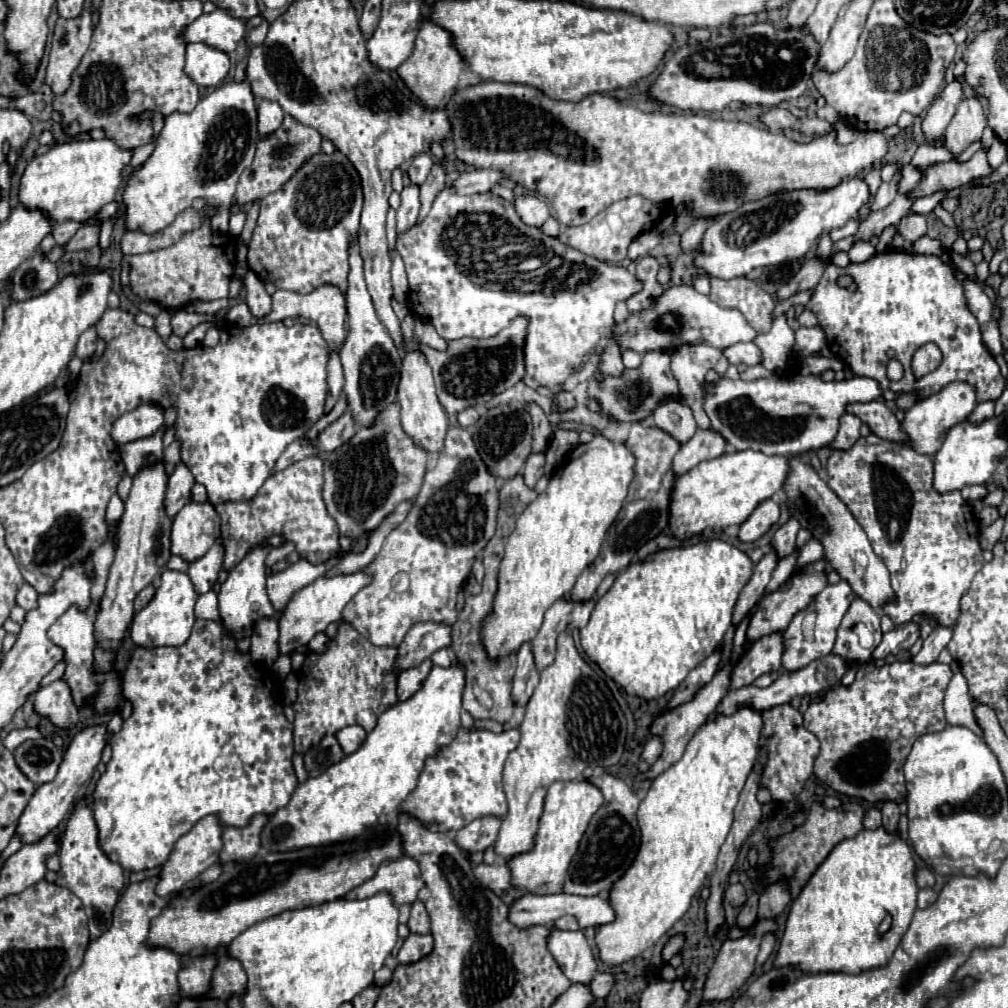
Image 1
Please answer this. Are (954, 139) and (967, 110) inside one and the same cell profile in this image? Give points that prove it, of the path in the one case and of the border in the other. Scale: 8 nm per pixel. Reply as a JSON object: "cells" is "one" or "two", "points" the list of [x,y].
{"cells":"one","points":[[961,126]]}

